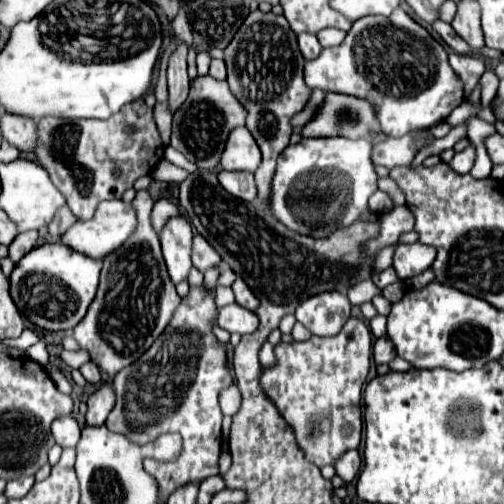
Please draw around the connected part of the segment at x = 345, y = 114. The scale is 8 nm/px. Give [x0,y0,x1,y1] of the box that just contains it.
[302,92,380,140]

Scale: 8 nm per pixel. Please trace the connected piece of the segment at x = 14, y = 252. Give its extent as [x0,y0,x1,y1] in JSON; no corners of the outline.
[8,230,38,262]

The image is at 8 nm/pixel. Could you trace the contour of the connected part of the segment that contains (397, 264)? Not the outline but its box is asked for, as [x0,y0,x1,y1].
[392,242,436,280]

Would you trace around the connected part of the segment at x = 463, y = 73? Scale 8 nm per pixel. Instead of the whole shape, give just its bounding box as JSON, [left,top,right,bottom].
[450,54,486,96]

